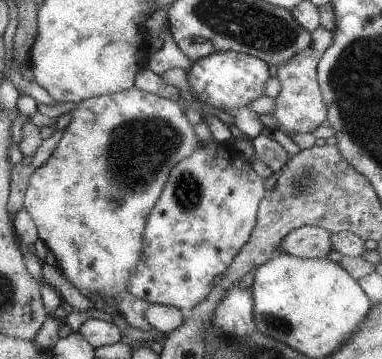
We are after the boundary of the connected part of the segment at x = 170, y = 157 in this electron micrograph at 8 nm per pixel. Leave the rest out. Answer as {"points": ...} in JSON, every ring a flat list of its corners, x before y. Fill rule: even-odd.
{"points":[[134,86,120,92,92,96,86,98,86,100,80,100,68,114,70,115,70,120,63,128,61,138,53,152,43,164,34,168,30,174,23,196,23,206,26,208,26,212,28,212,32,222,34,222,37,238,42,240,47,247,47,251,50,251,55,257,55,266,60,270,66,282,70,282,74,288,77,288,86,297,88,294,98,294,103,299,111,301,116,294,127,291,126,284,128,284,128,278,130,278,130,274,132,274,132,270,134,270,134,266,138,264,138,258,140,258,140,248,142,248,140,242,142,242,146,216,148,216,152,206,154,206,158,194,162,192,162,186,166,182,170,168,178,160,186,158,194,150,194,146,198,144,199,139,195,136,193,127,185,118,183,105,171,99,142,91]]}

